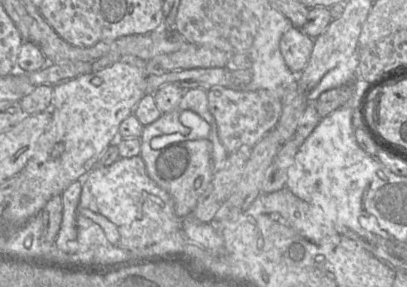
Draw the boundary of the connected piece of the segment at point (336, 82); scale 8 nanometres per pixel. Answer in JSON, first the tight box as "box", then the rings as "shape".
{"box":[308,51,359,104],"shape":[[[357,51],[330,70],[320,80],[318,85],[308,94],[308,104],[309,102],[315,102],[327,90],[351,84],[358,80],[358,67],[359,53]]]}

